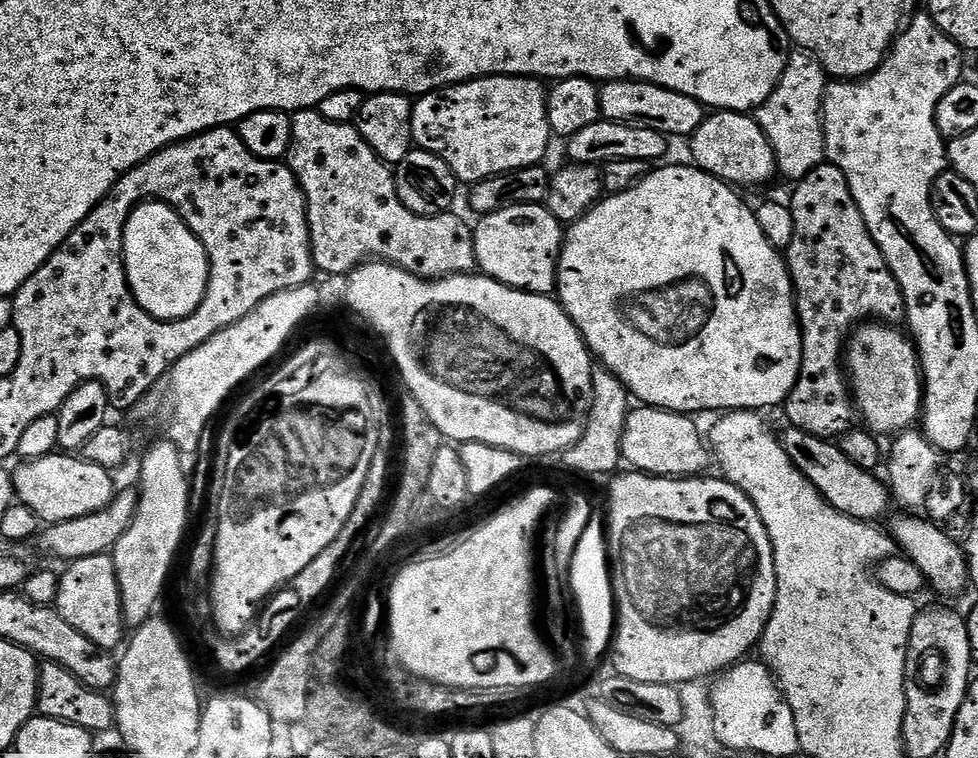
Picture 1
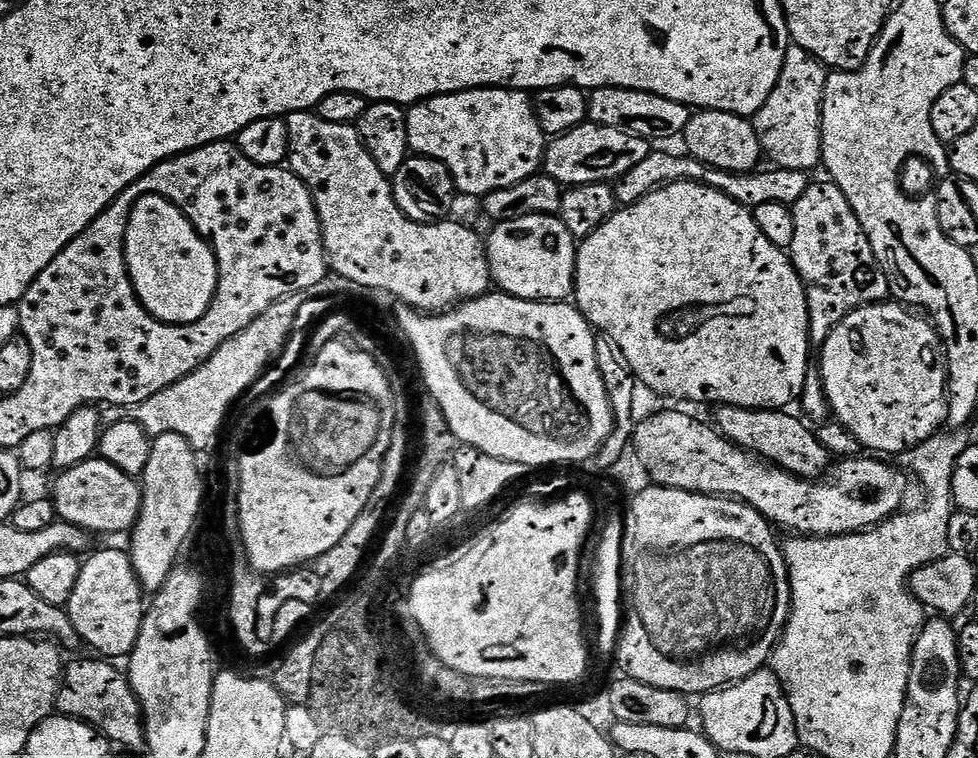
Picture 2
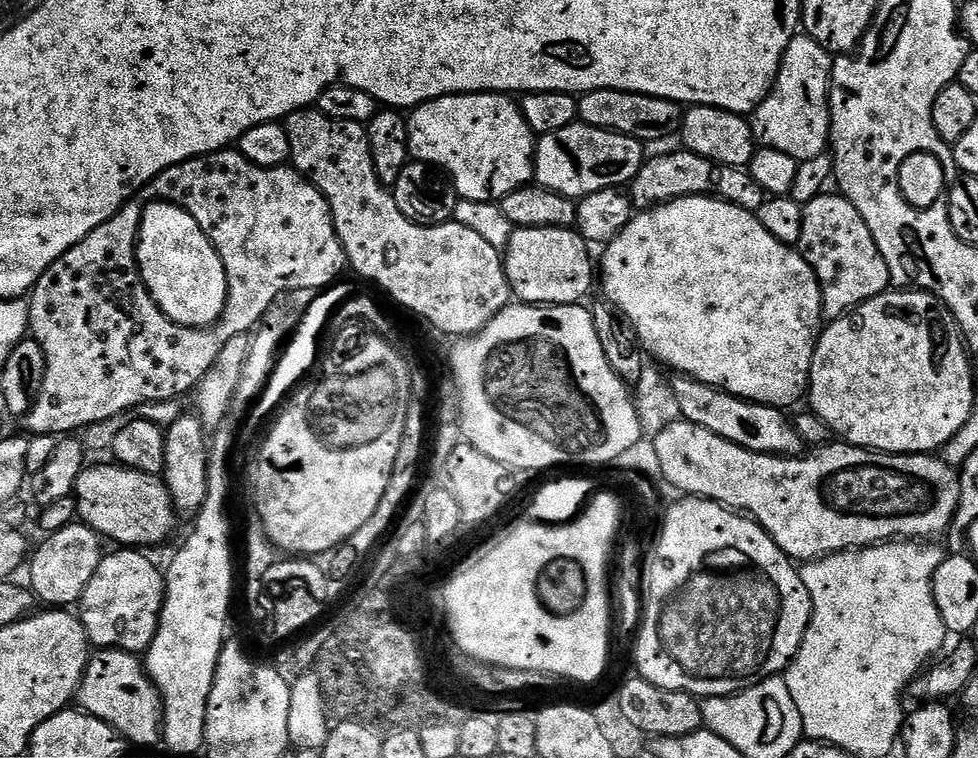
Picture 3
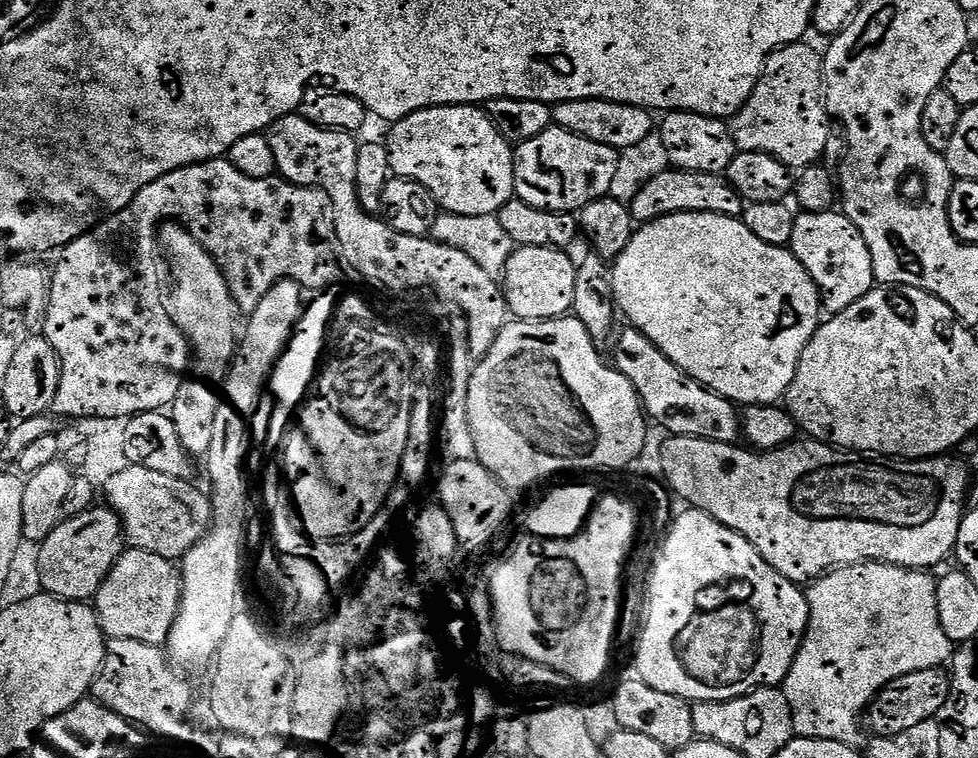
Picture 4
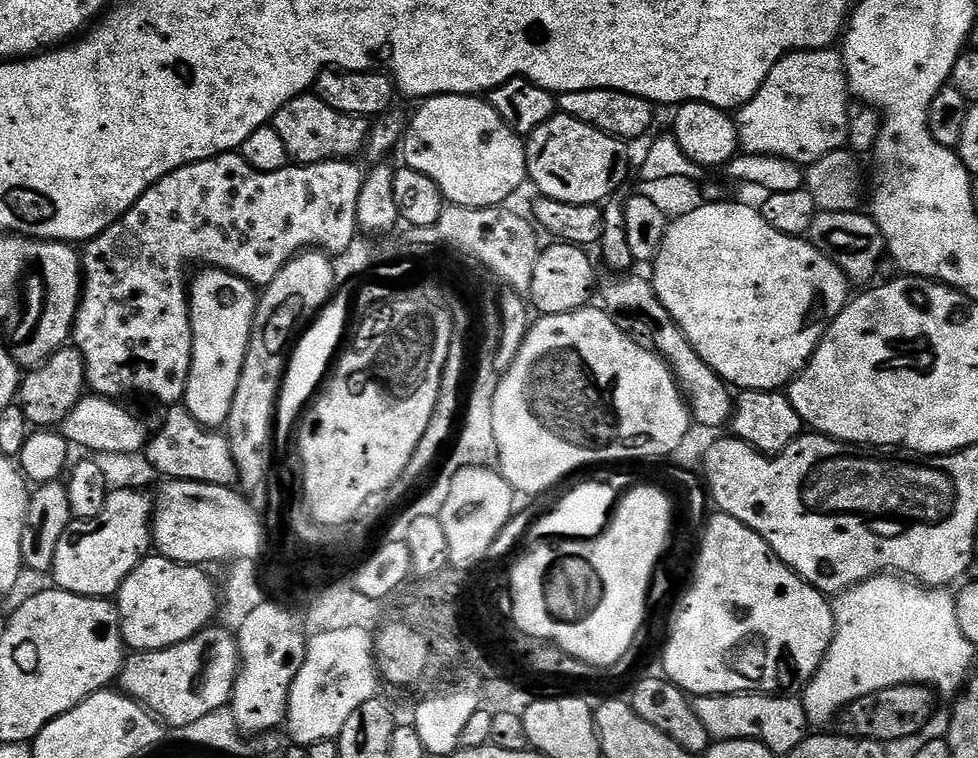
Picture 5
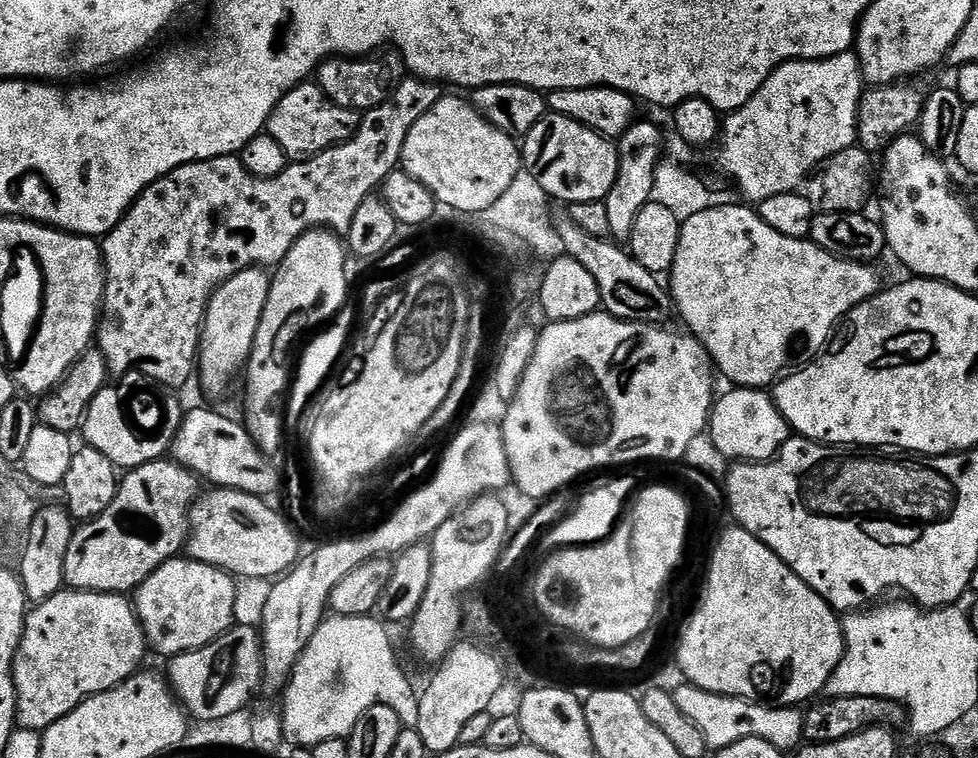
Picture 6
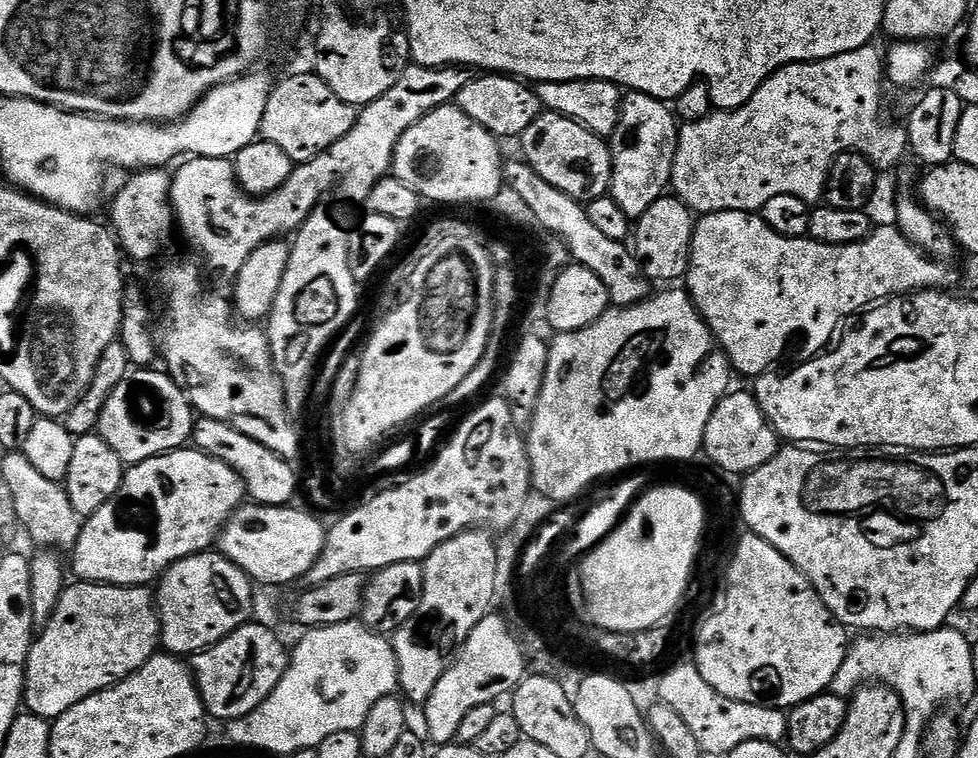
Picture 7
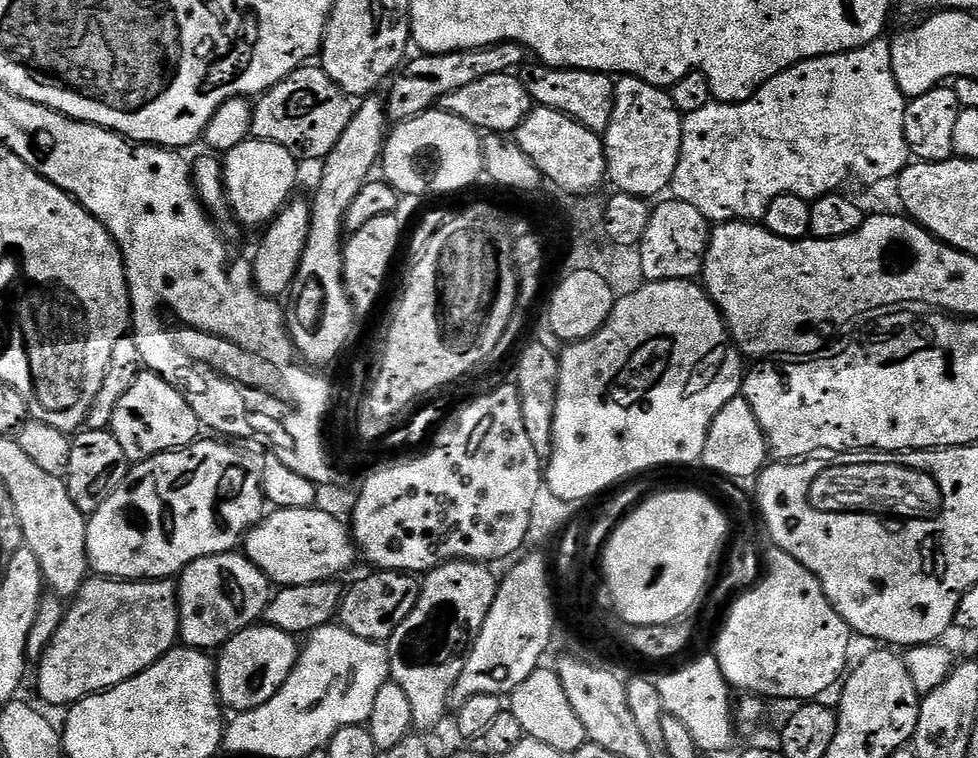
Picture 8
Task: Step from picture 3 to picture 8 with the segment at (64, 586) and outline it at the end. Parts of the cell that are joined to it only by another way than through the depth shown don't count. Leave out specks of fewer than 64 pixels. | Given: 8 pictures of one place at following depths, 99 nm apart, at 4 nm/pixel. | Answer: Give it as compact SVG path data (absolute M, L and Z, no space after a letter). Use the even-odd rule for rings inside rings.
M197 439L196 443L189 448L178 448L174 452L163 452L149 460L139 461L129 471L128 477L122 482L122 486L118 486L118 490L114 490L114 494L110 494L110 498L106 498L106 502L102 502L102 506L98 506L98 510L93 516L87 517L86 550L88 551L88 567L97 577L131 580L133 582L137 580L167 580L179 577L184 568L190 566L190 562L194 562L198 558L217 556L223 552L239 549L248 533L264 519L266 515L264 481L258 464L255 464L250 457L243 456L238 449L231 448L228 445L231 443L221 442L219 439L216 439L217 441L204 439Z

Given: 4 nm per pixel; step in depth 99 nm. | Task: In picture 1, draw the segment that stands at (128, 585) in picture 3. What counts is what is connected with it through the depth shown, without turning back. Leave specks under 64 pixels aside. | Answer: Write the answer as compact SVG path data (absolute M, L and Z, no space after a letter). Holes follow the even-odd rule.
M111 555L74 560L65 568L68 569L59 573L60 585L54 605L56 611L62 614L62 618L66 618L66 622L70 622L70 626L74 626L74 630L78 630L78 634L86 634L86 638L90 638L90 642L98 647L119 649L126 640L126 625L118 574Z

